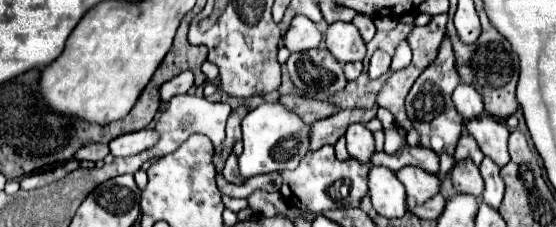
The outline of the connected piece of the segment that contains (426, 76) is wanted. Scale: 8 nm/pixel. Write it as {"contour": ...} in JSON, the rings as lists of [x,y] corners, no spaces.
{"contour":[[[446,36],[440,44],[438,56],[436,60],[418,76],[418,80],[414,82],[410,94],[406,96],[406,112],[408,118],[412,120],[412,126],[416,128],[416,132],[420,134],[418,146],[428,148],[432,152],[440,154],[454,154],[456,142],[460,138],[462,132],[462,124],[464,118],[460,118],[460,114],[456,114],[456,106],[452,106],[452,90],[460,84],[460,76],[456,72],[454,66],[454,52],[452,52],[452,42]]]}

